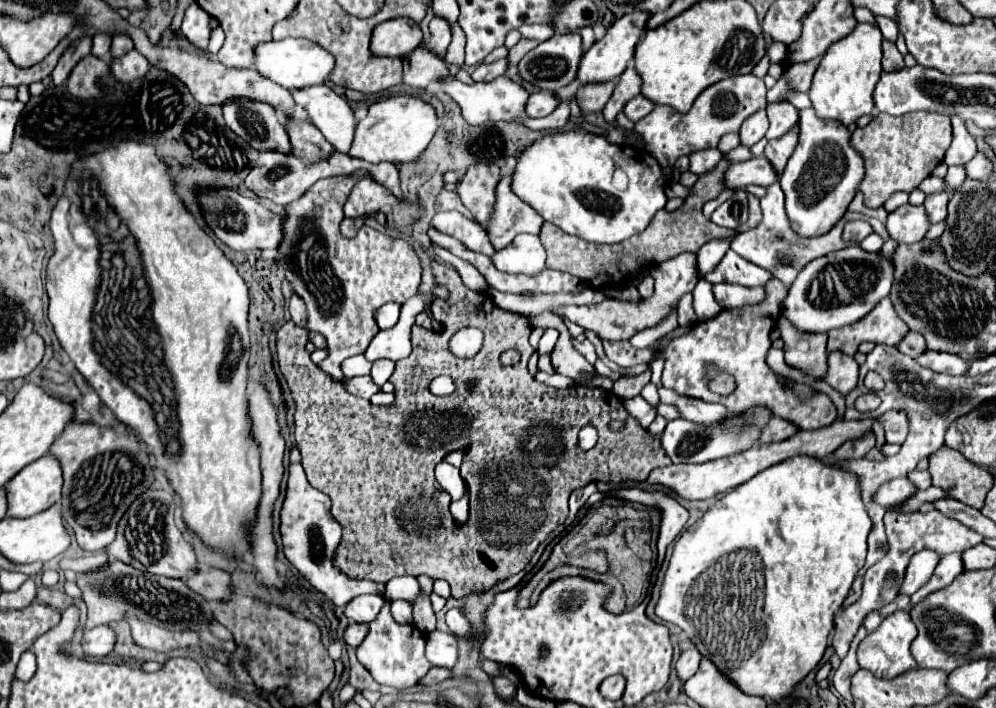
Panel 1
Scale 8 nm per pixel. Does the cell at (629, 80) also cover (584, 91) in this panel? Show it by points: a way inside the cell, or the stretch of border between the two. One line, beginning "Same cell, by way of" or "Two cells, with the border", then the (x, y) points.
Two cells, with the border (602, 112), (603, 108), (605, 107), (605, 104), (607, 104), (609, 98), (611, 98), (611, 96), (613, 95), (615, 86), (617, 85), (617, 80)

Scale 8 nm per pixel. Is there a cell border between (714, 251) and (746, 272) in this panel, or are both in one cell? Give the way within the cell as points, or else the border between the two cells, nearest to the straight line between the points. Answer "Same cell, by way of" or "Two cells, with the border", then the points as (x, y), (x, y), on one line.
Two cells, with the border (704, 278), (709, 272), (712, 272), (717, 267), (717, 264), (719, 264), (719, 262), (725, 257), (725, 252), (727, 252), (727, 250), (730, 249)

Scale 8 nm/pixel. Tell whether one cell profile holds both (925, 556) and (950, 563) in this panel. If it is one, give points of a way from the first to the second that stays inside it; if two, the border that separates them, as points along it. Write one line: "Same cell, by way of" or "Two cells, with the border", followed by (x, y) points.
Two cells, with the border (911, 597), (931, 579), (934, 569), (941, 561), (942, 555)

